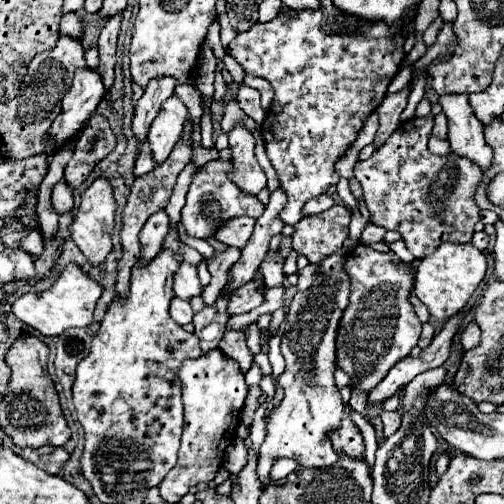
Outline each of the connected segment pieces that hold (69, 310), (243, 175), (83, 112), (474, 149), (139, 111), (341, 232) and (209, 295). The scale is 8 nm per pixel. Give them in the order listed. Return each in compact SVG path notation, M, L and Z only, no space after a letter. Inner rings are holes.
M71 262L71 264L67 264L67 268L59 276L59 280L49 290L45 290L41 294L23 294L13 304L13 312L21 322L39 330L43 336L59 336L61 332L65 332L71 326L85 328L93 322L93 310L95 310L97 300L101 298L101 292L103 292L103 286L97 284L93 278L89 278L81 270L79 264Z
M237 124L229 130L229 146L233 150L233 172L231 180L245 192L257 196L261 188L265 188L267 178L255 158L255 138L243 124Z
M85 66L79 68L75 72L71 90L65 94L61 102L63 106L61 114L59 118L55 118L49 130L59 146L83 130L83 126L87 124L89 116L95 112L103 96L105 96L105 88L103 88L103 80L99 80L99 72L89 70Z
M467 94L441 96L439 104L449 120L449 144L457 156L463 156L477 164L481 170L489 170L493 164L493 152L483 138L481 122L475 118Z
M161 76L159 80L151 80L151 84L147 84L147 88L143 90L143 96L135 102L133 132L139 140L139 144L141 144L141 140L145 140L153 118L159 114L159 108L167 100L167 96L171 96L175 84L177 82L171 80L171 76Z
M335 204L323 214L305 216L293 234L293 248L309 258L309 262L321 262L323 256L343 248L343 242L349 236L351 212Z
M227 248L227 252L215 252L215 258L209 260L211 282L209 282L209 286L205 286L205 290L201 294L205 306L211 306L215 302L215 298L221 294L221 290L227 284L227 272L229 272L231 264L235 264L235 260L239 260L239 256L241 256L239 248Z

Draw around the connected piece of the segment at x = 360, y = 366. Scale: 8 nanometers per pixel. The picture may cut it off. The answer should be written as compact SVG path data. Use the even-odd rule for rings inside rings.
M357 244L347 256L345 256L345 272L351 282L351 296L349 296L349 308L343 312L339 328L337 328L337 366L349 374L351 384L349 390L361 388L363 392L371 392L383 376L403 358L409 356L411 348L417 346L421 336L421 322L413 312L413 306L409 302L409 292L413 288L413 266L395 266L387 254L381 254L373 250L371 246Z

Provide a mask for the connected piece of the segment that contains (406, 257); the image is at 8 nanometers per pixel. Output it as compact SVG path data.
M402 238L387 245L406 264L411 263L415 259L407 250Z

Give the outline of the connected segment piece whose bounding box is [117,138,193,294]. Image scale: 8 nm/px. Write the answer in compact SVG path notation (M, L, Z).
M181 138L175 148L171 150L169 158L163 162L163 164L157 164L149 174L143 174L135 180L133 188L131 188L131 194L129 194L129 202L127 202L127 208L123 212L123 230L121 230L121 244L123 244L123 256L119 260L119 276L117 276L117 294L127 294L129 292L129 276L131 276L131 268L135 266L137 262L137 256L141 252L141 244L139 244L139 232L143 228L143 224L147 222L147 218L165 208L169 198L171 198L171 190L175 186L175 180L177 180L177 174L185 168L185 164L191 160L193 156L193 140L191 138Z

